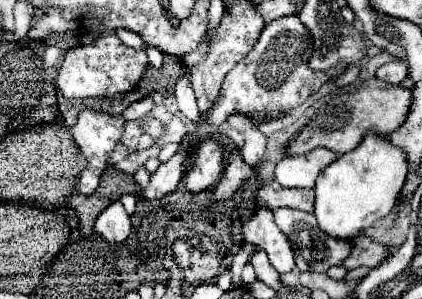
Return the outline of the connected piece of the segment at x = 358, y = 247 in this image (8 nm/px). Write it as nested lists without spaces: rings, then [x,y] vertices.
[[[358,235],[358,239],[354,241],[354,249],[350,253],[350,257],[344,261],[346,269],[356,269],[356,267],[376,267],[380,265],[386,255],[388,255],[388,247],[366,237],[366,235]]]

